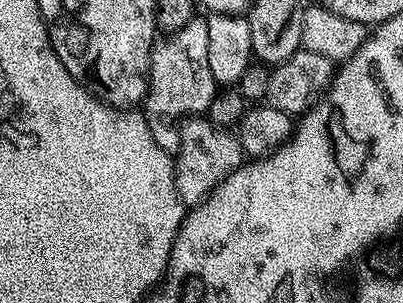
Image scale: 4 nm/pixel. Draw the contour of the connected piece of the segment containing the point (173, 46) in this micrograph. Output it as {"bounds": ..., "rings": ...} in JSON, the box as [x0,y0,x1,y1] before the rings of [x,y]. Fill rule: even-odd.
{"bounds":[144,20,216,155],"rings":[[[205,20],[189,21],[180,31],[159,40],[150,61],[144,116],[156,147],[171,155],[178,152],[183,122],[205,114],[216,96],[212,71],[208,67],[208,27]]]}

